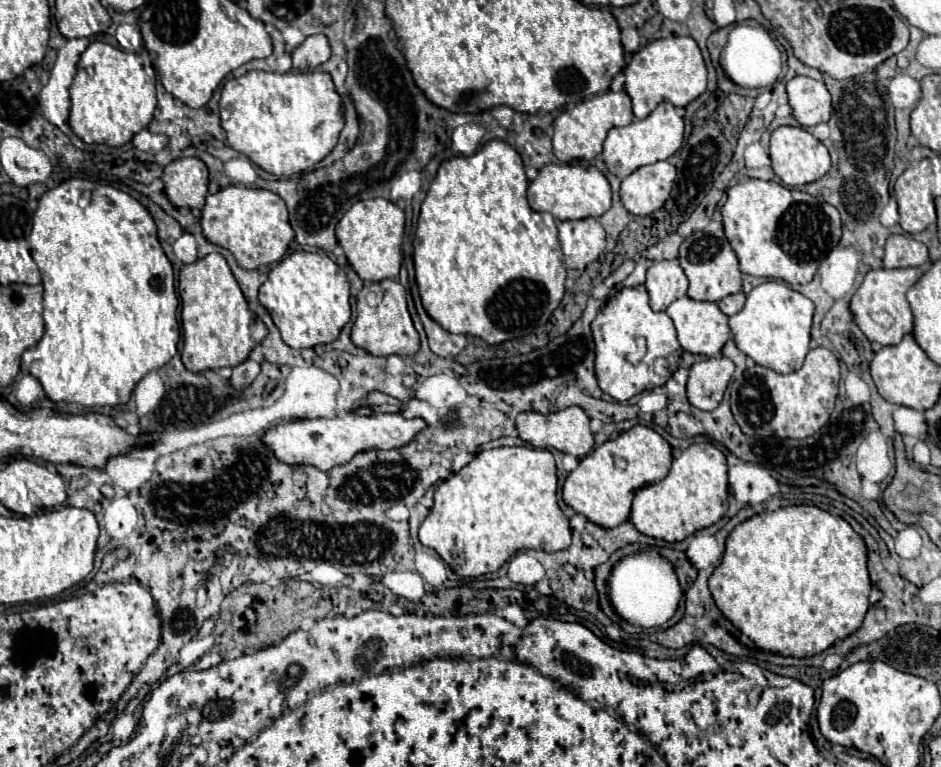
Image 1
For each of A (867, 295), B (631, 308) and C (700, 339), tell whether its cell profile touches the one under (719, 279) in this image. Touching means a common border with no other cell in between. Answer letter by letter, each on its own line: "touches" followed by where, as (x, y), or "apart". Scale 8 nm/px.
A: apart
B: apart
C: touches (701, 300)

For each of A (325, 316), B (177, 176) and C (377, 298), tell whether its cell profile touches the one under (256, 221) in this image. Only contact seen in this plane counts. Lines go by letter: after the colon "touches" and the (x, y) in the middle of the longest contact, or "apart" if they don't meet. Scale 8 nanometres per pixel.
A: touches (276, 262)
B: touches (204, 201)
C: apart

